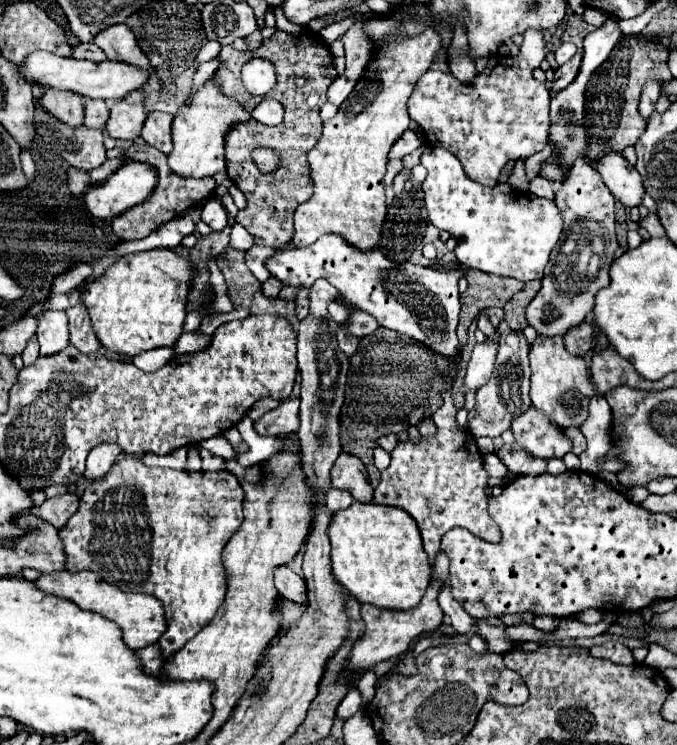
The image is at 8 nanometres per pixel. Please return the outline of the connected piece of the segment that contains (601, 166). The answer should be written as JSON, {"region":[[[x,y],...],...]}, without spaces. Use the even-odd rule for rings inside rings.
{"region":[[[609,152],[609,156],[601,156],[597,162],[597,170],[611,190],[611,194],[623,204],[623,206],[639,206],[641,196],[645,192],[641,184],[639,172],[629,164],[629,160],[623,156],[623,152]]]}

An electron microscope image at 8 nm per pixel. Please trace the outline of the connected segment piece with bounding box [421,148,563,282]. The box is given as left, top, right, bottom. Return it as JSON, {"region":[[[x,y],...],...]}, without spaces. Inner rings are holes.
{"region":[[[429,148],[421,156],[421,164],[427,168],[427,178],[421,184],[421,192],[423,192],[425,206],[427,206],[429,222],[439,230],[449,232],[451,238],[455,238],[457,242],[455,256],[461,264],[481,270],[481,272],[487,272],[487,274],[509,276],[509,278],[515,278],[521,282],[543,278],[543,268],[547,266],[549,254],[555,248],[555,244],[559,242],[559,236],[563,230],[563,220],[561,220],[553,200],[539,198],[529,192],[521,194],[521,192],[513,190],[509,184],[497,184],[493,188],[481,186],[465,174],[461,162],[445,148]],[[511,208],[523,208],[523,216],[519,216]]]}

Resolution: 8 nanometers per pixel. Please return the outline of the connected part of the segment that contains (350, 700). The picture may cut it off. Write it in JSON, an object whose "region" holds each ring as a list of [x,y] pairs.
{"region":[[[353,686],[353,688],[349,688],[347,696],[341,700],[341,704],[339,704],[339,708],[337,708],[337,718],[347,720],[347,718],[351,718],[357,710],[361,710],[361,692],[359,692],[357,686]]]}

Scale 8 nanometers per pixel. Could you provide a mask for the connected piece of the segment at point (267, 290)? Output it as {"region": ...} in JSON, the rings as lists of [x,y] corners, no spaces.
{"region":[[[271,276],[267,282],[263,282],[261,292],[265,296],[269,296],[269,298],[277,298],[279,292],[281,292],[281,288],[285,288],[285,284],[281,284],[281,280],[273,280],[273,276]]]}

